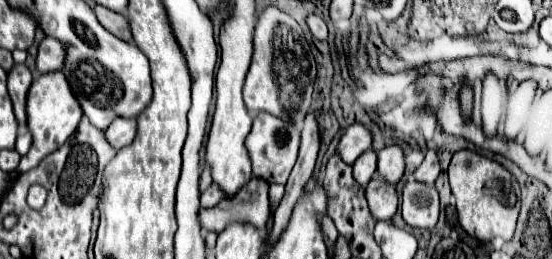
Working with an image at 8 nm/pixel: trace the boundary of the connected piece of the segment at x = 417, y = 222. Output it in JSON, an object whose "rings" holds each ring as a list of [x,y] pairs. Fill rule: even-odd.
{"rings":[[[407,179],[401,193],[401,213],[407,225],[431,229],[439,217],[439,195],[433,185]]]}

